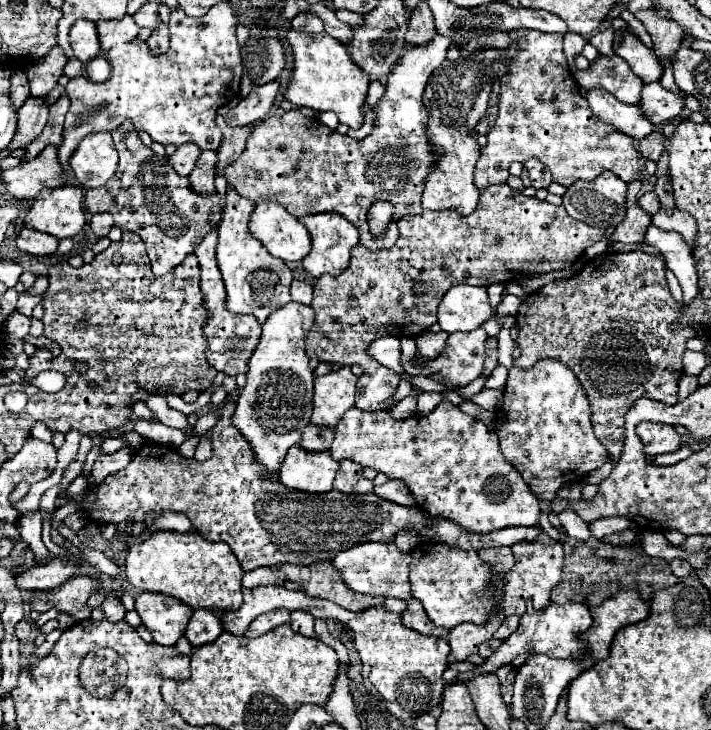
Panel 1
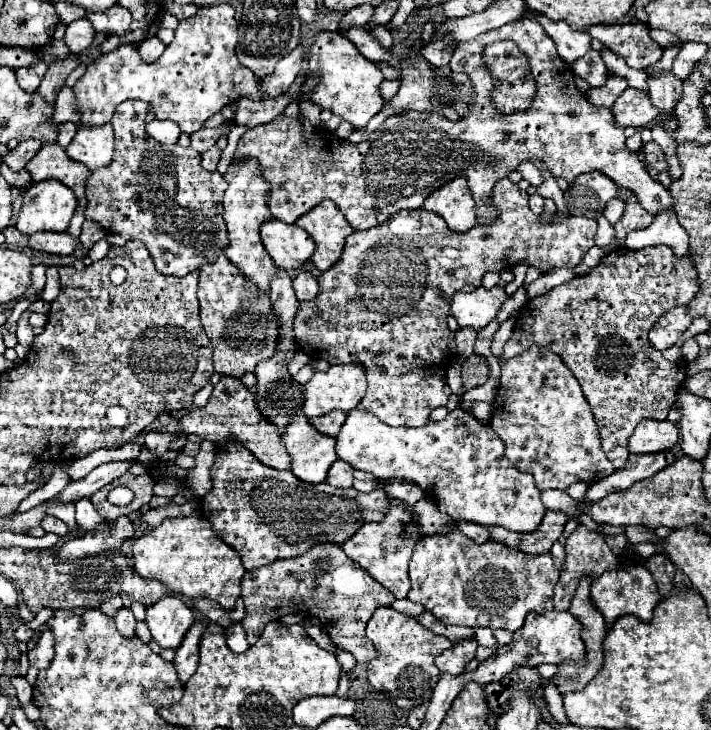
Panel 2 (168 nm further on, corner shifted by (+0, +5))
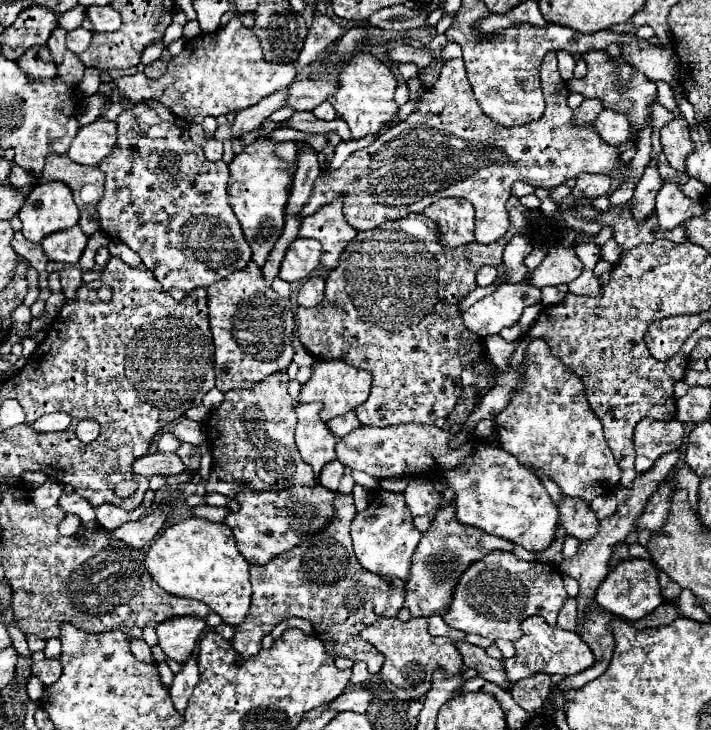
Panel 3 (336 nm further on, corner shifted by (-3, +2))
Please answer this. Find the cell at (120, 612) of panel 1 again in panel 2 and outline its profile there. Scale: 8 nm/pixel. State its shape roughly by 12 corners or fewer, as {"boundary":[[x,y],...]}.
{"boundary":[[128,607],[116,611],[114,621],[124,637],[134,635],[136,619]]}

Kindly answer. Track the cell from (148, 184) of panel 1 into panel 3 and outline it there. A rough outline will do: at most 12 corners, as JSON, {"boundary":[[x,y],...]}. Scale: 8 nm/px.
{"boundary":[[147,104],[99,162],[105,234],[175,302],[251,246],[209,162]]}

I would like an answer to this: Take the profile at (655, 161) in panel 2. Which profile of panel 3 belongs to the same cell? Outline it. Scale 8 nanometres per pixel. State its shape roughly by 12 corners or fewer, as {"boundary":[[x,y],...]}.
{"boundary":[[664,153],[659,154],[659,174],[665,182],[685,184],[689,176],[669,166]]}

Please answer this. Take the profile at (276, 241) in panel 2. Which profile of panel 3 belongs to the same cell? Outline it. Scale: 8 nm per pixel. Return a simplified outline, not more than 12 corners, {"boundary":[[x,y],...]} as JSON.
{"boundary":[[297,238],[279,278],[297,282],[319,266],[321,244]]}

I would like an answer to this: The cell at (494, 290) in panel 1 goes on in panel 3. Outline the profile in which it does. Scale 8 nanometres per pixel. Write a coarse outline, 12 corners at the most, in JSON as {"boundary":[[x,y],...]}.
{"boundary":[[483,266],[477,272],[477,284],[489,286],[499,276],[497,268]]}

